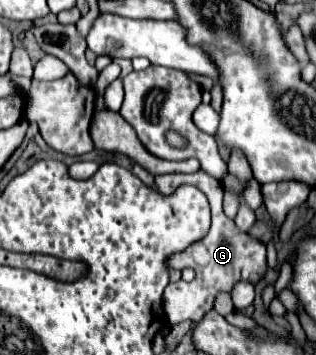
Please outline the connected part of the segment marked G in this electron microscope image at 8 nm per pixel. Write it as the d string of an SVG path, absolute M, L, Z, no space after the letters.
M199 169L193 175L181 175L181 173L157 175L155 183L157 183L157 189L165 195L175 193L175 189L179 185L195 185L197 189L201 189L207 195L207 199L211 203L211 229L209 229L209 233L201 241L189 245L189 249L175 259L175 263L179 261L179 265L191 267L195 271L195 279L191 283L185 283L183 279L177 283L169 283L163 292L162 301L165 317L170 325L175 325L183 319L201 321L201 317L205 317L213 309L217 293L221 293L221 291L231 293L233 285L239 281L247 281L251 285L257 285L265 277L265 273L267 273L265 243L251 237L249 233L239 231L235 221L227 219L227 215L223 213L223 207L221 207L221 203L223 203L221 181L207 175L203 169Z

